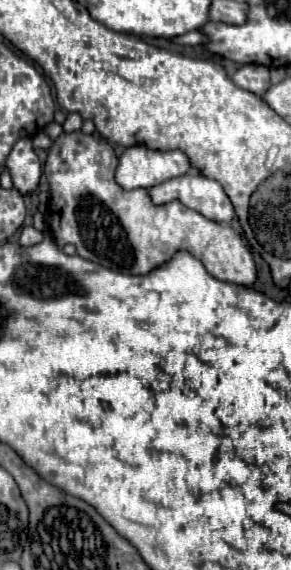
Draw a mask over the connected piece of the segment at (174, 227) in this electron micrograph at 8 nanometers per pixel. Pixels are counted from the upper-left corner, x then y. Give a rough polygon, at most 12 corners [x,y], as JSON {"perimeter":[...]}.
{"perimeter":[[62,133],[44,165],[58,247],[126,275],[184,249],[250,287],[230,225],[116,183],[98,133]]}

